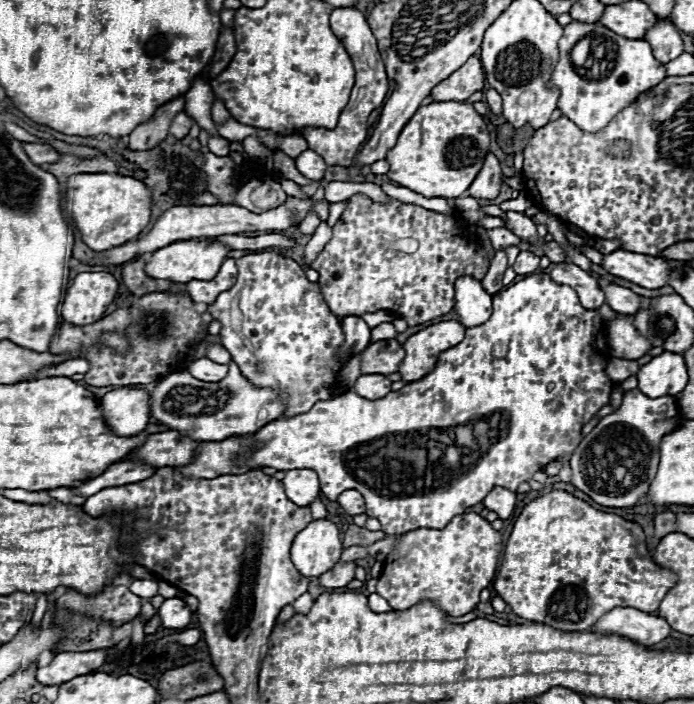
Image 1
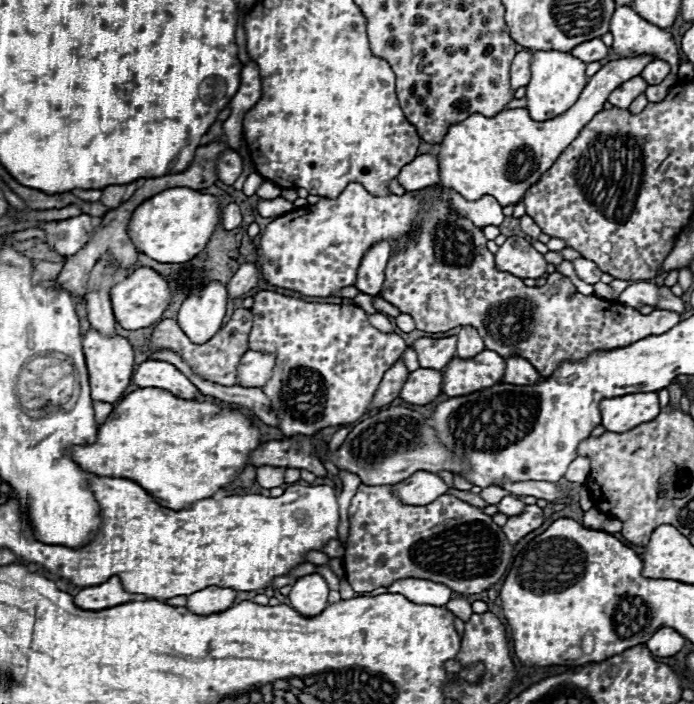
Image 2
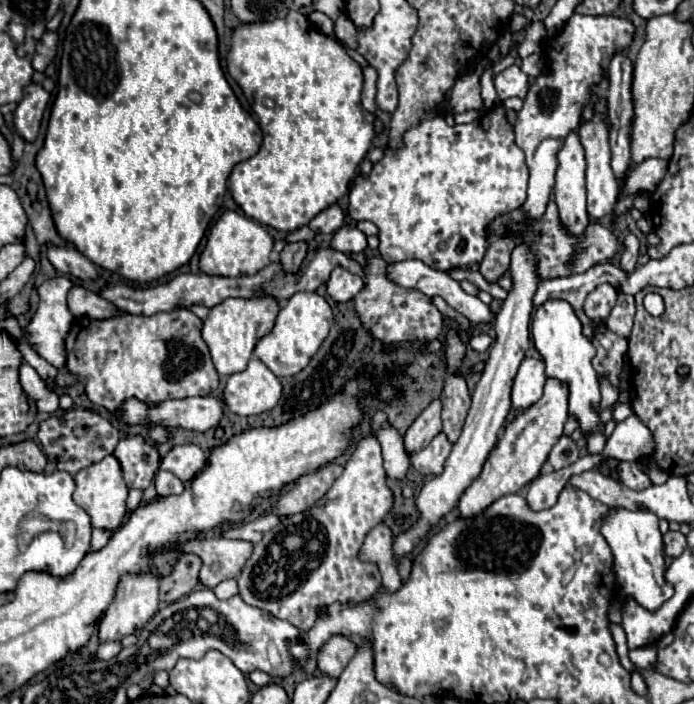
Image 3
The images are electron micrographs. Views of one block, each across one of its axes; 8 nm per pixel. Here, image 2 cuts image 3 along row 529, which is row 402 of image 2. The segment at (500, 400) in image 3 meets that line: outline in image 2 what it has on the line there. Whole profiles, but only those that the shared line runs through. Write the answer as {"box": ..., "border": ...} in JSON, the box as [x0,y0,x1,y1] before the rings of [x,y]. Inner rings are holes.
{"box":[400,368,442,406],"border":[[[418,368],[408,374],[408,380],[404,382],[404,388],[400,392],[400,398],[404,398],[410,404],[424,406],[428,402],[434,402],[442,394],[442,372],[434,368]]]}

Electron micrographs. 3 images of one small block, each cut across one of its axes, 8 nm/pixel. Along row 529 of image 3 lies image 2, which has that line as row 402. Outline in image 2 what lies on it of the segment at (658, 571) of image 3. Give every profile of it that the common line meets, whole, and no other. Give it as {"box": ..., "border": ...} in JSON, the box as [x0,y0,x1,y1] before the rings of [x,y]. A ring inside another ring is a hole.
{"box":[600,392,660,432],"border":[[[638,392],[600,402],[602,426],[606,432],[626,432],[638,424],[650,422],[660,414],[656,392]]]}

